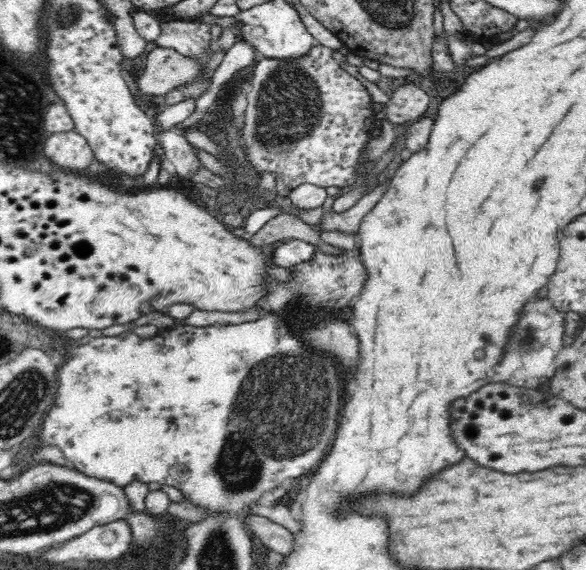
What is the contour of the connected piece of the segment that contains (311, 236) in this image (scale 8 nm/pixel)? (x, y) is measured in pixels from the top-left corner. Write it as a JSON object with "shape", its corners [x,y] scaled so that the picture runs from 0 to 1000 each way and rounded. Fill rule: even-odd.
{"shape":[[[500,375],[469,377],[462,381],[440,409],[428,418],[428,428],[439,433],[457,433],[457,430],[483,419],[510,419],[522,426],[543,430],[544,437],[561,433],[561,428],[548,423],[546,409],[538,400]]]}

